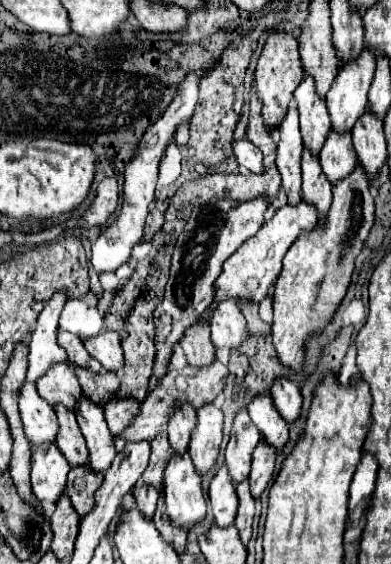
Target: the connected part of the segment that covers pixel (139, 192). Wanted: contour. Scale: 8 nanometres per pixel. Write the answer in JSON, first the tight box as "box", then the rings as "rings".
{"box":[91,76,199,274],"rings":[[[189,76],[179,86],[179,94],[171,102],[171,106],[165,110],[165,114],[153,126],[149,126],[149,130],[145,132],[145,136],[143,136],[143,140],[139,144],[139,150],[137,150],[135,158],[127,164],[127,168],[125,168],[125,184],[123,184],[123,208],[121,208],[121,214],[92,244],[91,264],[98,274],[115,272],[119,266],[127,264],[129,258],[131,258],[133,246],[143,240],[143,234],[145,234],[145,228],[147,228],[149,204],[153,202],[153,194],[155,194],[155,186],[157,186],[157,174],[159,174],[161,158],[163,158],[167,146],[175,140],[175,134],[177,134],[179,126],[191,120],[191,114],[193,114],[193,110],[197,106],[197,90],[199,90],[197,78]]]}

